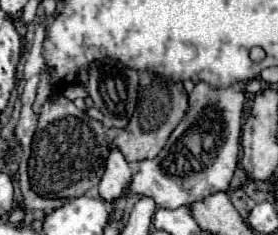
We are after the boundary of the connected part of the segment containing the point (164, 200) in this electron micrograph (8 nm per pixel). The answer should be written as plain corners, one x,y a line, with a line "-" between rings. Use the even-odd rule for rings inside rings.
200,80
190,92
190,108
170,134
168,144
156,158
138,164
138,172
132,176
130,194
148,196
160,208
178,208
182,204
204,200
214,192
228,190
238,166
242,106
242,88
210,88
210,84

